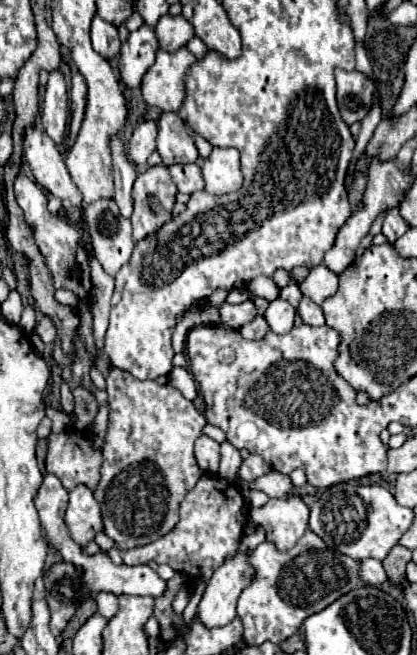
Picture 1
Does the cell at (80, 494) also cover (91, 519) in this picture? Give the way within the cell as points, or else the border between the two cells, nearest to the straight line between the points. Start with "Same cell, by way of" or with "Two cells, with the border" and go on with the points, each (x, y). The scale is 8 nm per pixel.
Same cell, by way of (77, 507)

